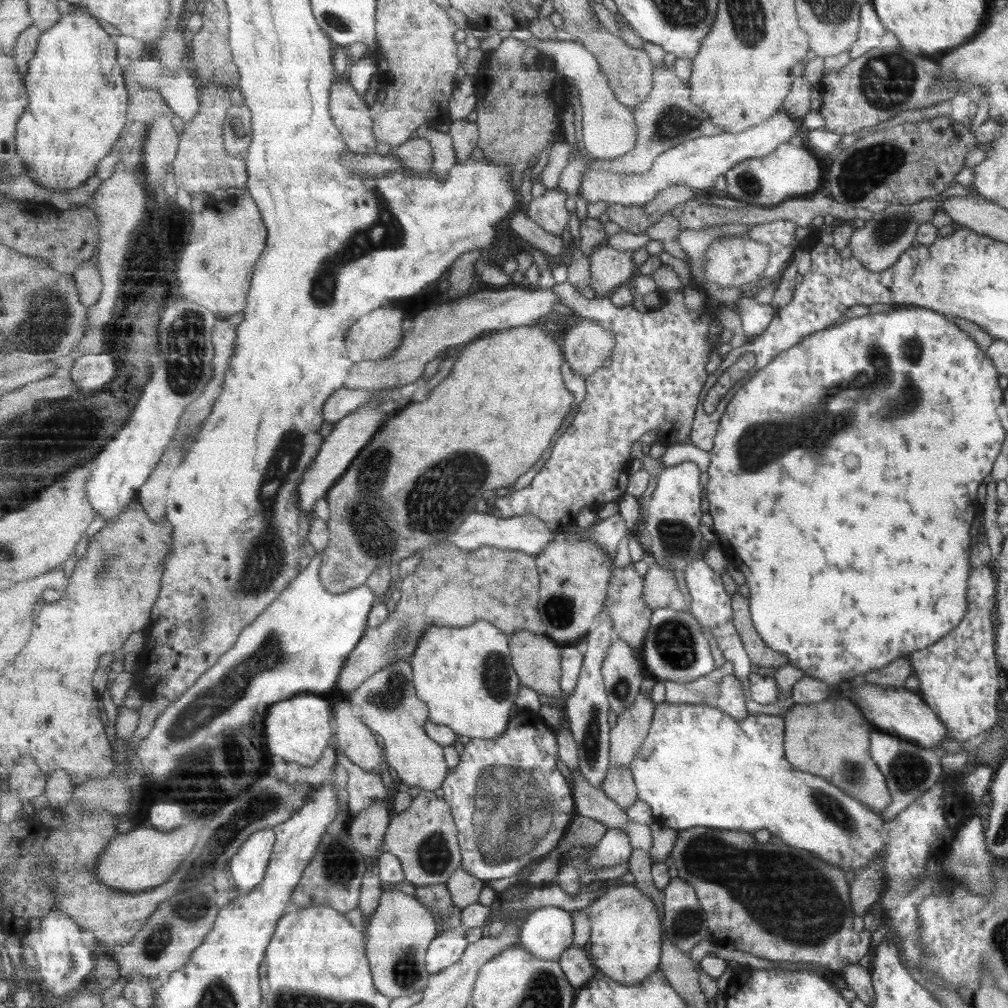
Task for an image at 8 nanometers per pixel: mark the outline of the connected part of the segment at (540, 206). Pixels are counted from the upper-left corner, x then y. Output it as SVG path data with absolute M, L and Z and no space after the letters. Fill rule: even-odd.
M547 189L537 198L530 201L527 214L537 224L554 235L565 232L569 226L569 210L567 210L568 194L561 189Z

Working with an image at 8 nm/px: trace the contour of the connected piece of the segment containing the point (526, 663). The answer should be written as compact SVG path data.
M520 630L511 634L510 647L512 648L513 664L523 685L533 689L538 694L553 699L563 698L561 686L562 654L561 646L544 633L534 633L530 630Z

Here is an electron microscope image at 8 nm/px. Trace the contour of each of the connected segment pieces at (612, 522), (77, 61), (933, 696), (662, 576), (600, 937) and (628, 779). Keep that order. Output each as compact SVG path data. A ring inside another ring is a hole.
M621 514L607 519L598 519L596 525L588 529L574 523L572 528L576 528L580 539L594 540L594 542L602 544L602 548L609 553L609 557L613 560L617 556L617 548L619 548L621 540L629 538L633 533L632 530L627 528L627 523Z
M75 6L74 11L61 15L59 22L55 27L50 28L47 32L42 32L35 58L31 60L27 76L24 77L25 88L29 92L29 102L25 116L19 120L17 125L16 148L18 154L22 157L28 174L45 188L53 190L69 190L70 188L79 188L89 179L96 176L99 163L107 156L110 158L110 152L120 142L123 130L127 126L127 110L129 110L129 94L127 94L126 80L123 80L123 66L118 59L118 50L114 38L103 30L103 26L95 20L85 6Z
M979 566L969 570L967 578L966 611L961 617L961 622L955 628L944 634L935 644L925 648L918 648L910 652L907 660L910 662L913 676L919 683L919 696L933 711L933 714L946 728L946 740L949 742L961 742L980 735L995 726L997 711L998 688L997 673L998 662L994 653L994 626L991 621L991 610L995 606L995 581L989 570L991 566Z
M649 561L649 569L644 576L644 600L653 608L665 608L676 594L677 582L670 568Z
M607 885L607 891L589 906L590 952L594 966L605 976L635 985L660 968L664 948L663 919L653 898L634 886Z
M612 764L608 770L608 778L602 788L617 804L627 810L638 801L638 788L634 774L622 764Z

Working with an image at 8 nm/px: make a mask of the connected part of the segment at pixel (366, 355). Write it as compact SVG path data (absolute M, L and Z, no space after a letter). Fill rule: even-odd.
M386 305L359 319L355 326L351 328L351 334L347 338L350 358L356 362L359 360L376 361L391 358L392 354L403 343L404 337L401 336L401 326L403 326L405 316L403 310Z

